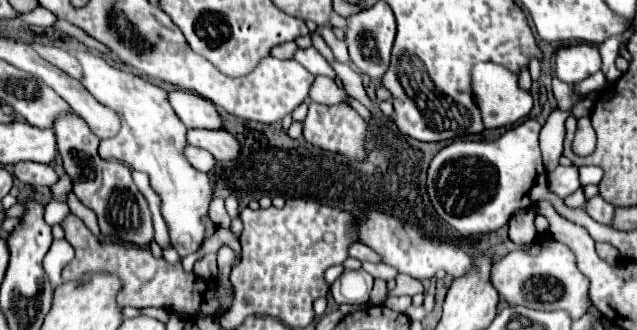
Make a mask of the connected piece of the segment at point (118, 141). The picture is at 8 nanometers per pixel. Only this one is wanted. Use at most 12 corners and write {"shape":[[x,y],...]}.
{"shape":[[76,51],[118,111],[100,157],[150,177],[180,257],[206,239],[212,183],[184,157],[168,91]]}

